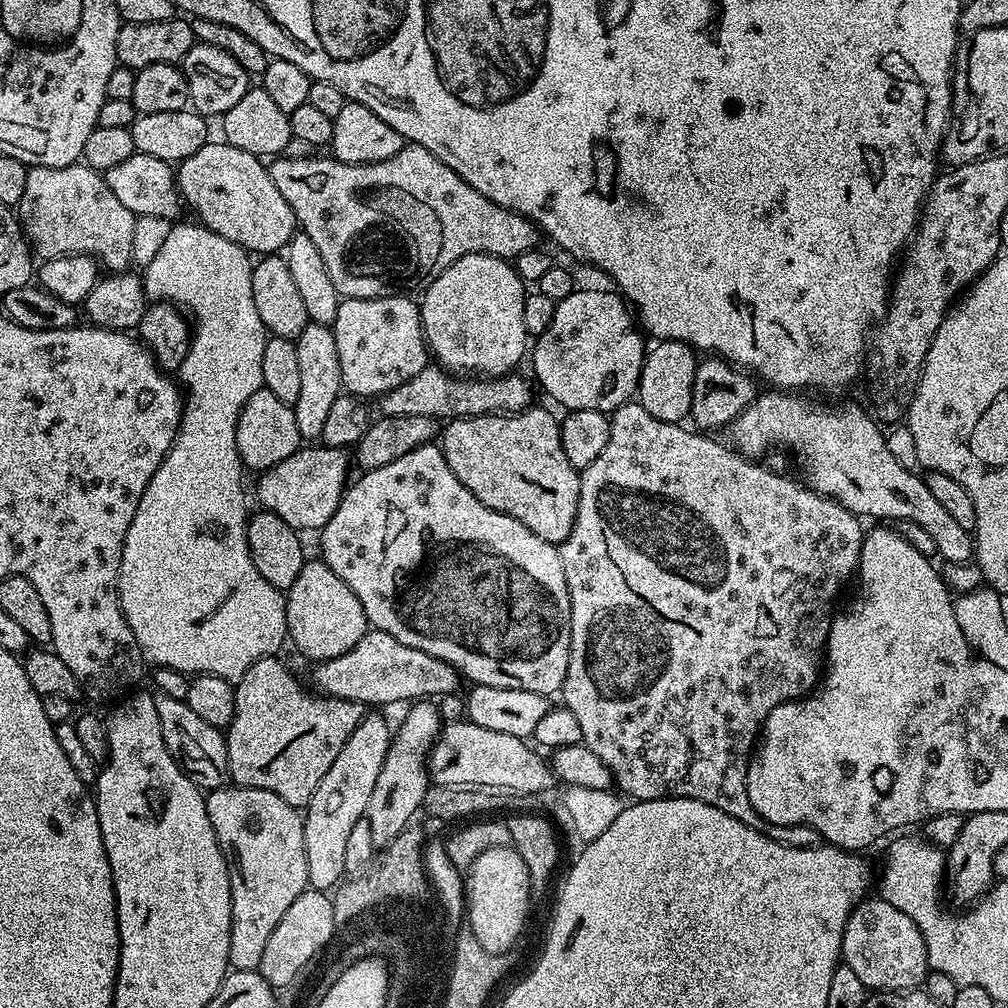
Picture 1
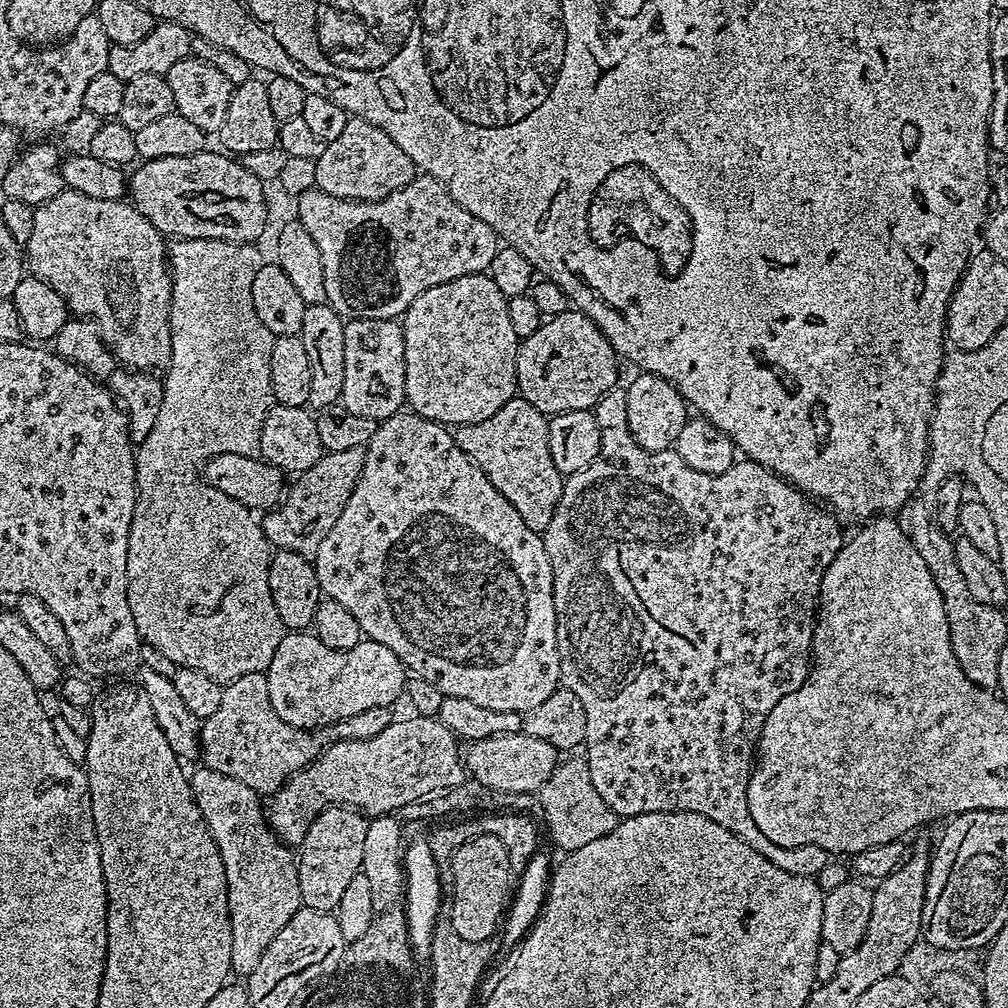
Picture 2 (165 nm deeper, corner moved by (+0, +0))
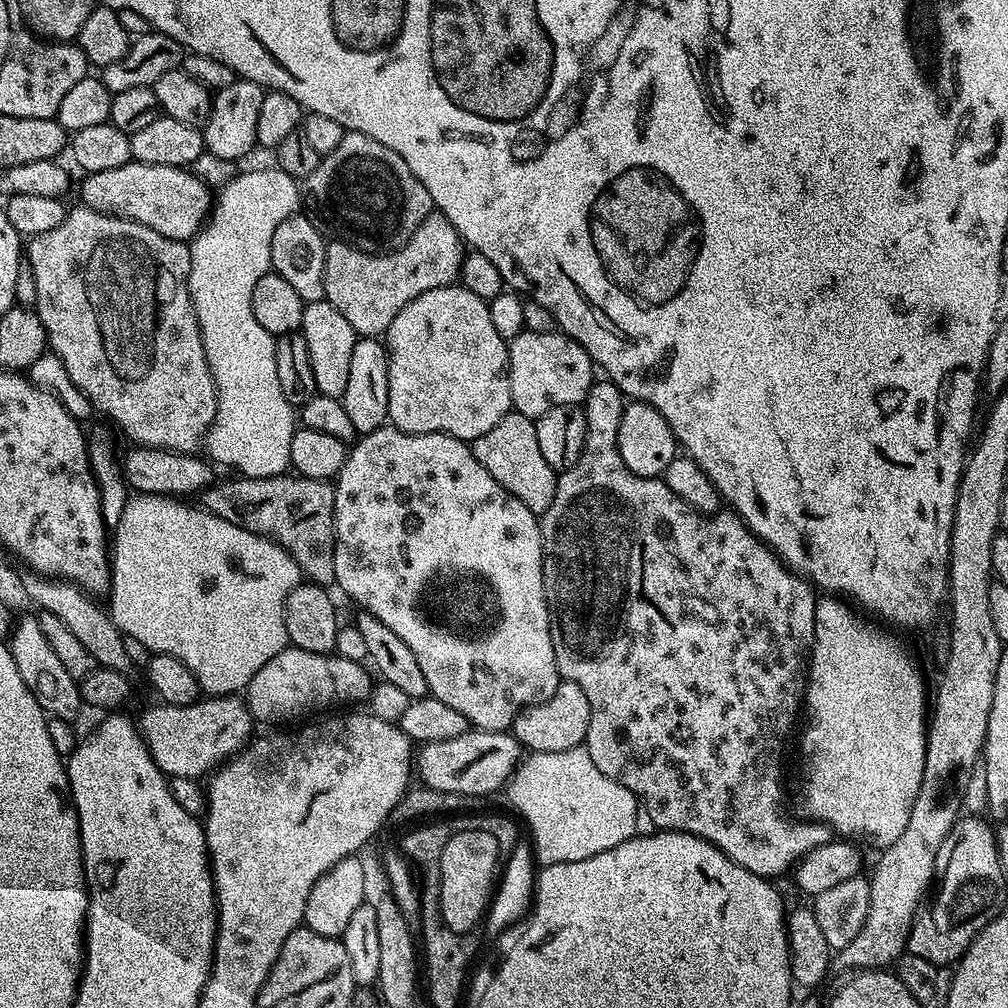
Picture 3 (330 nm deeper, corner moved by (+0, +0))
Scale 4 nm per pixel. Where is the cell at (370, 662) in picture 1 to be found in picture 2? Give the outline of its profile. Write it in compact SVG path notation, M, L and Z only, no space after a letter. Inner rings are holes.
M292 630L284 635L282 642L278 642L278 650L274 650L274 658L270 658L266 675L270 686L270 706L274 706L274 714L278 714L282 722L290 722L290 726L309 730L327 729L340 720L362 714L362 710L395 705L395 700L399 696L401 699L406 692L406 669L394 650L367 638L362 638L346 650L334 650L308 630Z

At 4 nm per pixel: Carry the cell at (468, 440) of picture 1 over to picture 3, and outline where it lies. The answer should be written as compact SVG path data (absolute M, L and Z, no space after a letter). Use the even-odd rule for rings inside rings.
M513 410L501 418L498 426L494 426L494 430L486 430L486 434L471 441L470 447L478 458L478 462L482 462L482 466L486 466L488 473L507 492L514 494L514 498L518 498L518 502L522 502L522 506L526 506L531 512L543 514L550 506L550 502L554 502L558 473L550 466L550 462L546 462L546 458L542 458L542 450L538 450L538 434L536 433L536 421L533 417L524 416L521 412Z

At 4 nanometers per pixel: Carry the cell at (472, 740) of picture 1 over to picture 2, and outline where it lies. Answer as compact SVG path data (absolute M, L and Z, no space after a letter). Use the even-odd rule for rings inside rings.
M412 714L409 717L409 720L393 719L392 724L386 726L382 734L374 734L374 738L332 740L316 759L311 760L301 772L293 774L278 791L272 793L272 805L269 803L266 808L272 831L285 844L296 846L306 838L310 822L314 822L316 815L333 804L351 806L369 817L387 816L399 813L410 802L462 783L466 779L466 768L462 763L462 748L459 748L461 745L457 736L442 726L442 722L435 716Z

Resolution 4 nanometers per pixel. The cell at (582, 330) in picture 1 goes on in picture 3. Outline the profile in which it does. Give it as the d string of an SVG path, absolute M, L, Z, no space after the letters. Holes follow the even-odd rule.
M559 330L550 334L520 332L508 344L507 369L513 409L533 418L546 414L554 406L583 405L594 383L592 359L582 345Z

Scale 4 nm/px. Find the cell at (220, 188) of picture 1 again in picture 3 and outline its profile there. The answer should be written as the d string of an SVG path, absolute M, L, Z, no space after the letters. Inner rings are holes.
M129 162L118 166L118 170L87 173L83 179L79 200L83 207L107 216L133 220L150 230L158 230L158 234L171 240L191 241L204 227L214 203L208 185L188 168Z

